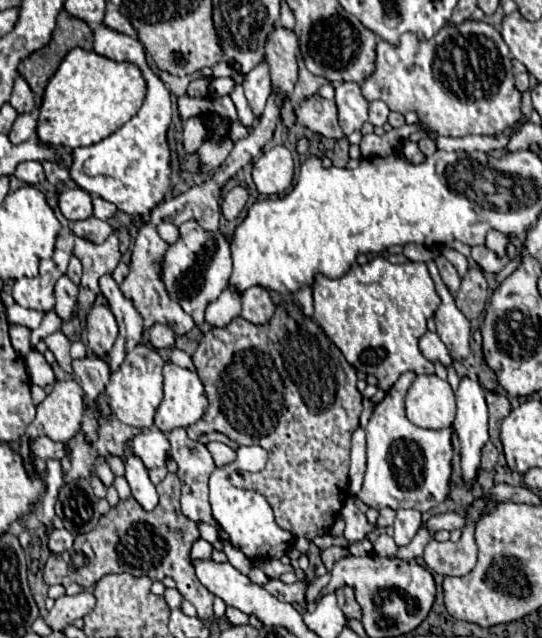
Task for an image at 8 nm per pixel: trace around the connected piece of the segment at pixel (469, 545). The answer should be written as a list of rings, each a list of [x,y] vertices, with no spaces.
[[[480,506],[470,508],[470,522],[462,530],[458,542],[436,542],[430,540],[424,550],[424,562],[428,570],[442,576],[464,576],[476,566],[476,542],[474,542],[474,522],[478,520]]]

